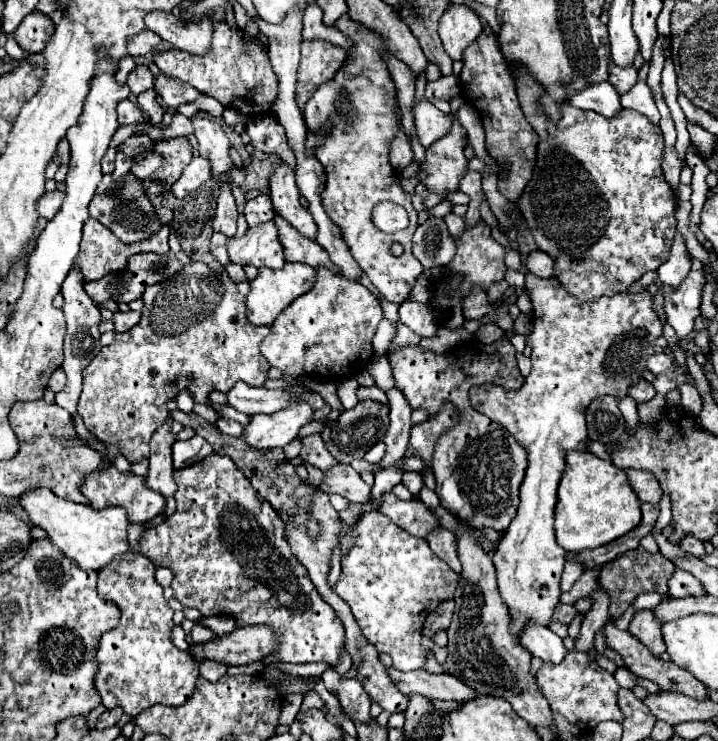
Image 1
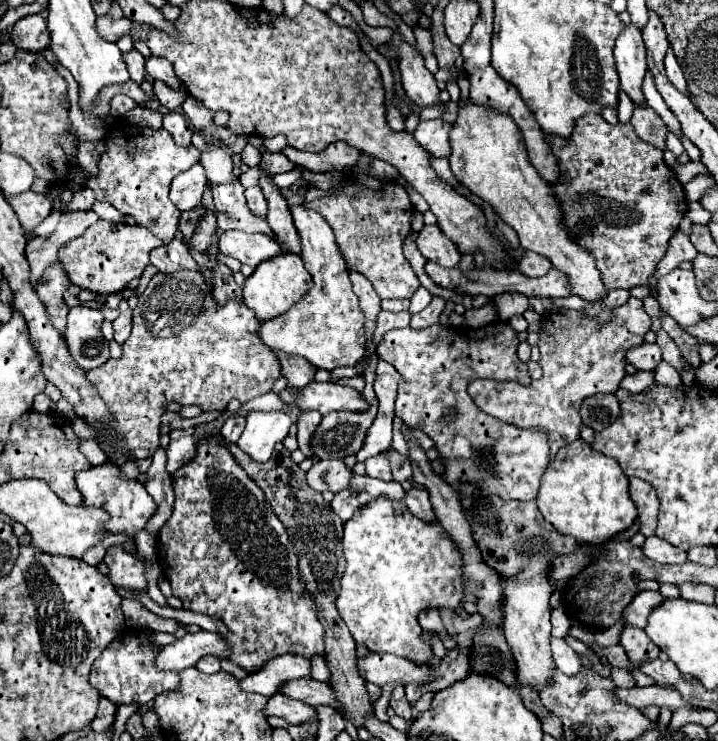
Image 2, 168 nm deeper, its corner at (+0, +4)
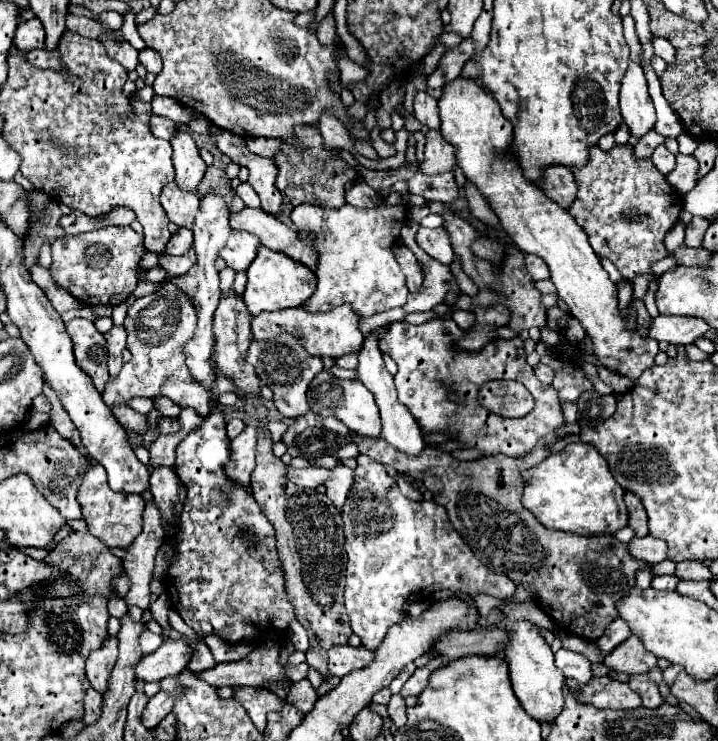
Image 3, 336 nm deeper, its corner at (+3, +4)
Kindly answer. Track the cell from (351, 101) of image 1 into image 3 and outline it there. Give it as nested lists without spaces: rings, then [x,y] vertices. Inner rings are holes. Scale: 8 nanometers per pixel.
[[[301,204],[293,208],[291,220],[299,232],[311,232],[313,248],[319,252],[317,290],[303,308],[309,312],[329,312],[339,304],[351,304],[359,318],[367,318],[407,302],[405,276],[393,256],[393,244],[407,222],[405,206],[381,204],[373,210],[363,210],[345,204],[339,210],[329,210]]]

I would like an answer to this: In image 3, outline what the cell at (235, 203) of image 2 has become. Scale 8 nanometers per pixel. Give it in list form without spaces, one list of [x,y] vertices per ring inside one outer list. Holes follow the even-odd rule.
[[[243,208],[239,214],[231,214],[231,228],[255,234],[263,246],[287,254],[313,272],[317,268],[317,252],[311,246],[303,244],[293,228],[283,224],[279,218],[263,212],[261,208]]]

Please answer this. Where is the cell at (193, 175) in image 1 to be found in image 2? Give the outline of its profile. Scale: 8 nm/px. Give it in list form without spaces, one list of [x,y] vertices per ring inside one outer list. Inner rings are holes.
[[[194,164],[188,172],[178,174],[170,186],[170,200],[178,210],[190,210],[200,204],[200,198],[208,186],[202,164]]]

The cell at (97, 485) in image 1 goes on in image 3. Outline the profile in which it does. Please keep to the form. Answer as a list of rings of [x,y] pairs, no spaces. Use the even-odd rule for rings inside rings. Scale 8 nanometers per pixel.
[[[95,464],[87,470],[85,480],[79,488],[77,502],[83,510],[83,520],[87,522],[87,530],[105,542],[109,548],[127,548],[143,528],[143,510],[145,502],[139,494],[121,494],[113,492],[107,484],[107,474],[101,464]]]

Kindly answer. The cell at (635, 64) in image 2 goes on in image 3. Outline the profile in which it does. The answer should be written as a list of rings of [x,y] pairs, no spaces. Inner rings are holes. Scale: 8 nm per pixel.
[[[629,64],[621,84],[621,116],[631,136],[641,138],[655,126],[655,108],[647,92],[647,80],[639,64]]]

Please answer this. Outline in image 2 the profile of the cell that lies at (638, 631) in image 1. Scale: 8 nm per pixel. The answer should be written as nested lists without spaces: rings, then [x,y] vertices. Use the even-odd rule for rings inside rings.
[[[626,626],[622,630],[622,642],[620,644],[630,658],[630,668],[632,670],[634,670],[634,664],[644,662],[644,660],[654,660],[660,654],[660,648],[646,636],[646,632],[642,628]]]

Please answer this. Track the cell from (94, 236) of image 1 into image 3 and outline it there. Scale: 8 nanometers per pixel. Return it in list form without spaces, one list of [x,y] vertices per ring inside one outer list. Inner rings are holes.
[[[105,226],[95,232],[59,238],[51,244],[51,278],[59,288],[67,290],[81,304],[117,306],[131,296],[139,282],[135,266],[143,254],[141,244],[143,236],[137,234],[131,226]]]

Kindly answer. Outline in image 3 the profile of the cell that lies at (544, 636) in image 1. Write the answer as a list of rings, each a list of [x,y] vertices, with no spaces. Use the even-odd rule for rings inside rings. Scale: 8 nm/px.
[[[561,648],[559,652],[555,652],[555,664],[563,672],[565,678],[575,678],[577,682],[587,682],[593,678],[591,662],[579,652]]]

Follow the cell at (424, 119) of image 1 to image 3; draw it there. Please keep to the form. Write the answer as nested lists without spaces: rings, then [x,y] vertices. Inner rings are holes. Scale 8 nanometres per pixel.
[[[429,130],[425,134],[427,144],[425,144],[425,158],[421,162],[421,172],[425,176],[435,176],[443,172],[451,172],[455,168],[455,150],[447,140],[443,140],[441,132]]]

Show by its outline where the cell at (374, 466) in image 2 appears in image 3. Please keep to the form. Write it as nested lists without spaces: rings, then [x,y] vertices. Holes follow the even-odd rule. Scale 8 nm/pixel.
[[[357,456],[355,484],[351,486],[351,496],[341,508],[345,524],[345,550],[347,550],[347,586],[345,586],[345,608],[351,620],[353,632],[361,638],[361,646],[375,650],[387,630],[403,620],[413,602],[425,600],[437,590],[451,590],[455,594],[489,594],[495,598],[505,598],[515,592],[515,584],[497,572],[491,572],[481,560],[467,548],[463,538],[455,532],[447,518],[447,510],[433,500],[409,500],[401,494],[395,480],[387,474],[385,466],[369,460],[369,456]]]

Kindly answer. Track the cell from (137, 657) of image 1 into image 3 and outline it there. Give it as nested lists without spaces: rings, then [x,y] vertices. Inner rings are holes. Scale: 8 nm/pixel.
[[[97,648],[87,658],[87,678],[97,692],[103,694],[107,690],[107,680],[111,676],[115,662],[117,662],[117,650],[99,650]]]

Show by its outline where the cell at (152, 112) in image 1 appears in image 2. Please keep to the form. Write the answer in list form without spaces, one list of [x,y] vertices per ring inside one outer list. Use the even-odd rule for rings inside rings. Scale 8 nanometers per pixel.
[[[166,112],[162,124],[174,136],[176,144],[180,144],[180,146],[188,146],[190,144],[192,126],[184,120],[184,116],[180,112]]]

